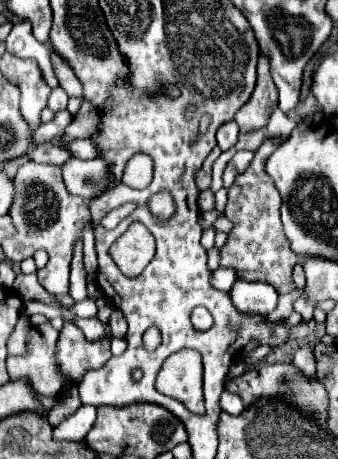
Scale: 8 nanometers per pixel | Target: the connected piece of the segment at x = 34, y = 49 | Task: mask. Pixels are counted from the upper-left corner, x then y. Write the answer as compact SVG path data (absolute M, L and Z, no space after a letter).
M19 22L19 38L23 40L23 58L33 58L39 62L43 74L45 74L45 80L47 84L55 90L59 86L55 74L53 74L53 68L51 68L51 60L49 60L49 46L47 44L41 44L33 38L31 34L31 28L29 24L25 22Z

